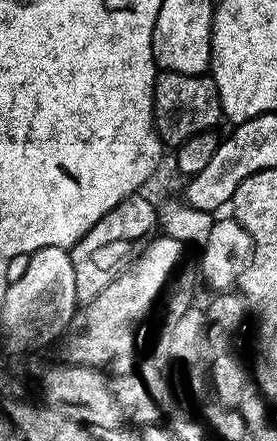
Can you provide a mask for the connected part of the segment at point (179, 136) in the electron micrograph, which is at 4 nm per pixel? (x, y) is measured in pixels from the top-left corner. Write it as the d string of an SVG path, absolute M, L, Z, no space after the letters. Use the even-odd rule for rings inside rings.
M160 71L155 77L155 97L153 98L155 130L159 139L167 146L184 144L193 134L210 132L223 116L223 107L217 94L215 77L210 74L177 74Z

